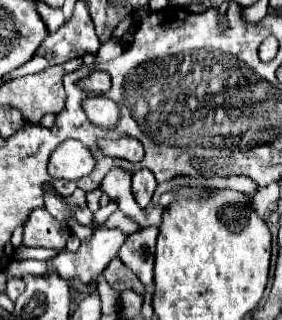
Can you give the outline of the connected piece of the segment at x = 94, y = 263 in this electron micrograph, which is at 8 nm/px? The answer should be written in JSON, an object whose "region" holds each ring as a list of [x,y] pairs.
{"region":[[[98,227],[92,231],[92,237],[78,247],[78,251],[62,251],[50,261],[50,267],[58,269],[60,277],[64,279],[80,279],[82,283],[90,283],[114,257],[118,257],[118,249],[125,240],[126,236],[120,229]]]}

